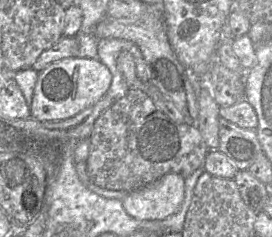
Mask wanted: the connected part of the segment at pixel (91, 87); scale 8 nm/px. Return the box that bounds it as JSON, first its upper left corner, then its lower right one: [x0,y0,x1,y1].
[30,57,112,121]

